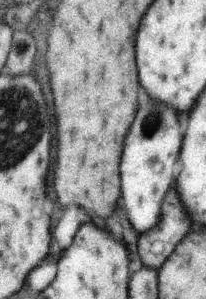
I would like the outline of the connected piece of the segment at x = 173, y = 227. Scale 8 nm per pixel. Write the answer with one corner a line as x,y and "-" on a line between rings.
173,188
161,204
161,218
155,224
155,232
145,232
137,240
141,262
145,266
159,268
175,250
175,246
183,240
183,236
189,232
189,228
189,214
181,204
177,190

